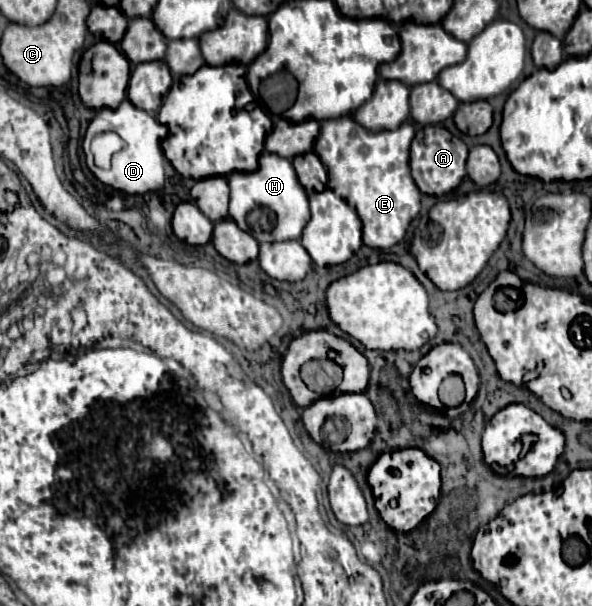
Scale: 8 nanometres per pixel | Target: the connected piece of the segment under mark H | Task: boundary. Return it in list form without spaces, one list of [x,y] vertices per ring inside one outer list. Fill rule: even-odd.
[[[262,152],[260,166],[254,172],[232,172],[226,176],[230,184],[230,218],[250,234],[268,232],[268,236],[254,236],[260,244],[262,242],[278,242],[278,240],[298,240],[306,222],[310,220],[308,196],[306,190],[298,184],[294,166],[290,160],[282,156],[274,156],[272,152]],[[254,208],[268,208],[274,212],[272,222],[248,222],[248,212]]]

